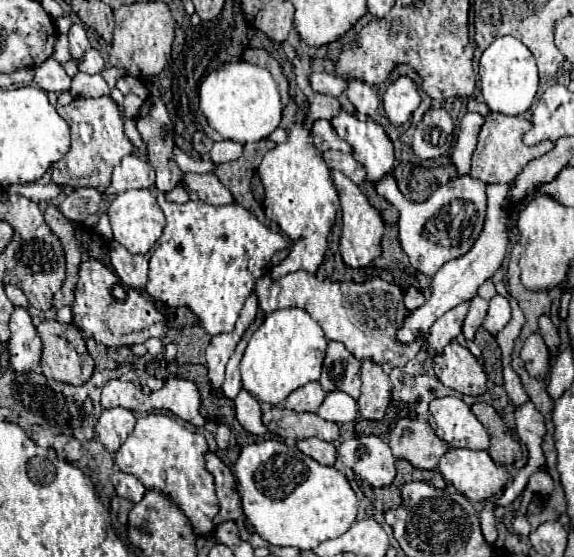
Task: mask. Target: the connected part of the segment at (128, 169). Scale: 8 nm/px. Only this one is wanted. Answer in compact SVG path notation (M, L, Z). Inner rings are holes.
M125 156L113 170L113 178L109 188L105 190L107 196L117 196L131 188L151 188L153 180L149 178L149 164L139 156Z

